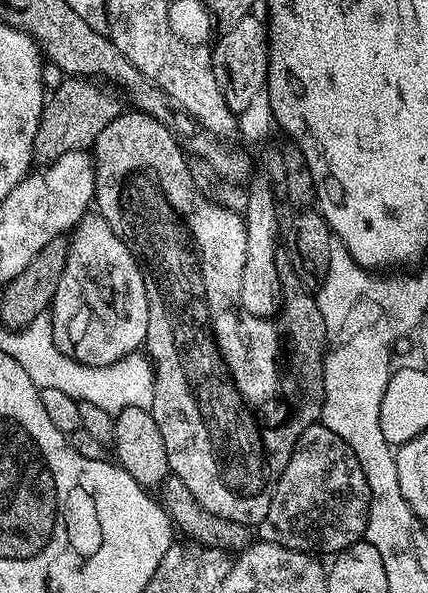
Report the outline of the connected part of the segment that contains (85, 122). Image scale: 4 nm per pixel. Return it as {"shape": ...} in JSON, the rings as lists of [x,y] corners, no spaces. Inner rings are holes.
{"shape":[[[66,76],[61,80],[63,82],[55,90],[53,87],[49,91],[42,106],[40,124],[36,128],[34,162],[39,167],[60,160],[60,156],[73,150],[89,151],[96,136],[100,136],[100,132],[104,132],[104,128],[108,128],[108,124],[112,124],[116,116],[124,113],[123,99],[113,89],[101,90],[97,81],[88,78]]]}

